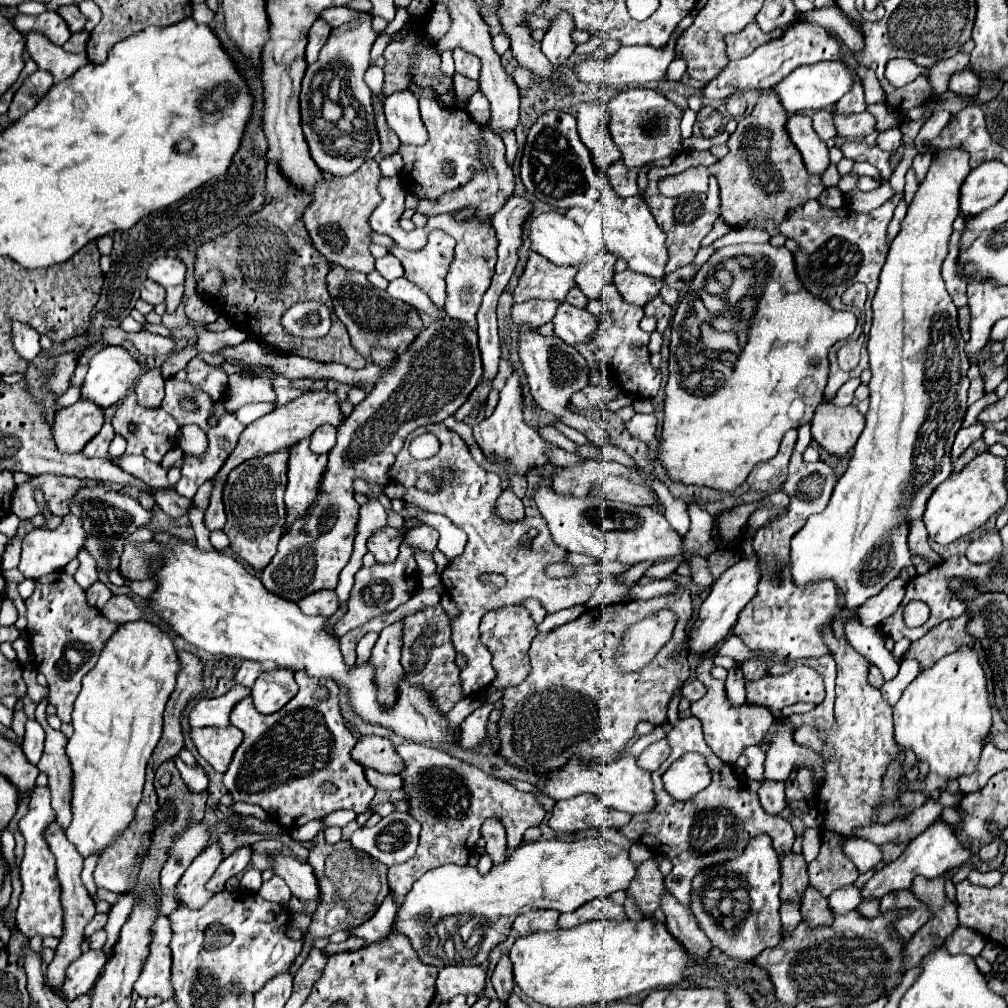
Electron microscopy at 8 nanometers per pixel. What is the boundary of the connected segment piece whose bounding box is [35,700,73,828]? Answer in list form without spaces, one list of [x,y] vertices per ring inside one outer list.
[[[47,700],[37,704],[35,708],[35,718],[39,720],[39,724],[43,724],[45,728],[45,750],[43,750],[43,756],[37,764],[39,772],[47,774],[49,778],[49,790],[51,790],[51,798],[53,798],[53,810],[55,810],[55,820],[57,824],[61,824],[61,828],[67,828],[69,826],[69,820],[71,820],[71,790],[73,790],[73,784],[71,784],[71,764],[67,760],[67,754],[65,754],[65,744],[67,744],[67,738],[59,732],[59,730],[53,730],[47,726],[45,722],[45,708],[47,708]]]

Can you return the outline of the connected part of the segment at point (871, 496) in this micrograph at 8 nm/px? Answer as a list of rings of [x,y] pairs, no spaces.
[[[961,148],[941,150],[933,156],[931,168],[907,210],[901,232],[889,248],[873,298],[873,324],[867,342],[873,376],[869,380],[871,406],[865,414],[865,430],[827,508],[811,516],[791,540],[791,574],[795,584],[805,586],[825,578],[833,580],[843,592],[845,608],[855,616],[865,600],[879,594],[889,580],[899,576],[901,568],[911,564],[907,548],[909,518],[923,516],[933,490],[953,472],[951,446],[967,412],[969,360],[957,326],[957,308],[941,278],[941,264],[947,256],[953,220],[959,216],[959,188],[969,172],[969,154]]]

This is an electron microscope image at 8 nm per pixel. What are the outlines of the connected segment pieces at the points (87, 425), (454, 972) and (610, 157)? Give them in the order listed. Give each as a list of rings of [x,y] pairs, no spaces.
[[[79,400],[77,404],[63,408],[53,418],[53,440],[59,452],[75,454],[85,448],[85,444],[101,430],[103,410],[89,400]]]
[[[445,966],[439,970],[437,978],[437,990],[435,990],[435,1000],[439,1000],[437,1006],[449,1002],[457,994],[481,994],[485,990],[485,968],[483,966]]]
[[[583,102],[577,106],[577,132],[601,172],[607,172],[609,164],[615,164],[621,158],[621,152],[611,140],[609,112],[601,102]]]

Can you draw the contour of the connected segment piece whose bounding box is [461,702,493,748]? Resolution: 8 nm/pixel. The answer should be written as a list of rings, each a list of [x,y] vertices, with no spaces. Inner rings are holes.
[[[483,702],[481,708],[477,708],[469,718],[465,718],[465,722],[461,724],[461,728],[463,728],[461,744],[465,744],[465,748],[473,748],[473,744],[481,744],[481,740],[485,740],[487,718],[489,718],[491,710],[493,710],[493,704]]]

